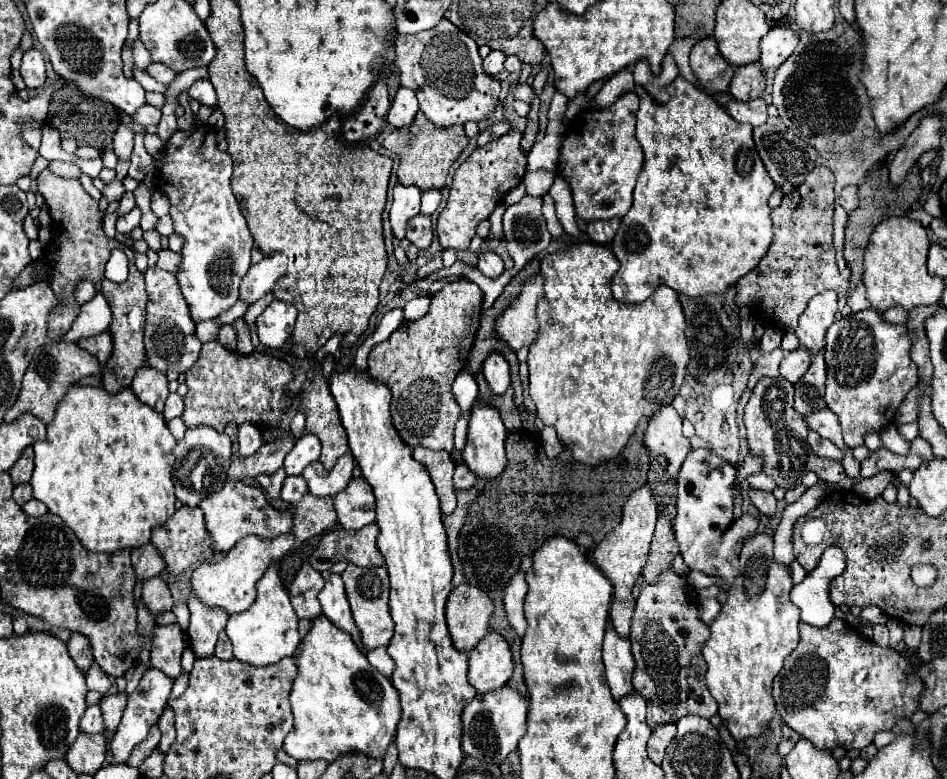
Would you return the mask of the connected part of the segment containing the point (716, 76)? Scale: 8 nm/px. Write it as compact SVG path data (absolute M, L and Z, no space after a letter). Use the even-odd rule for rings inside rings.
M706 37L692 47L690 67L704 91L728 93L734 67L728 61L724 61L724 57L718 53L716 41L712 37Z

